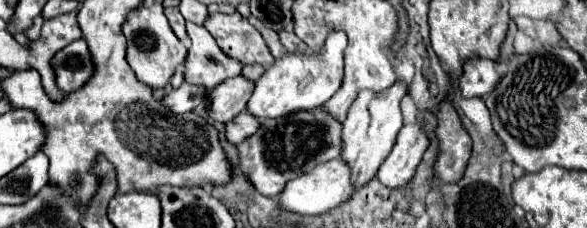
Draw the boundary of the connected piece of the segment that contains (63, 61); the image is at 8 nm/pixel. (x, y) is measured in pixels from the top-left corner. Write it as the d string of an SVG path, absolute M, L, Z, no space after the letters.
M83 38L59 50L55 58L51 60L51 64L53 64L55 78L57 78L57 86L63 92L73 92L81 88L93 74L91 54Z

